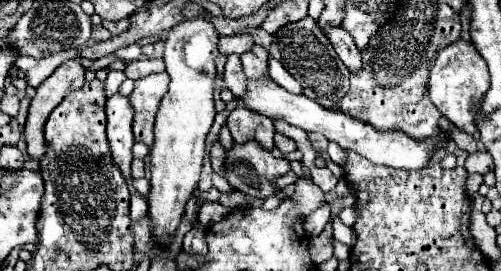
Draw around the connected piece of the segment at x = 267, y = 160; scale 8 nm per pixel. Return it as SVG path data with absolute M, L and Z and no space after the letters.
M248 139L246 143L234 143L232 149L226 151L224 159L224 177L234 187L252 197L266 199L276 187L270 181L278 175L286 175L290 171L288 159L278 159L256 139Z

